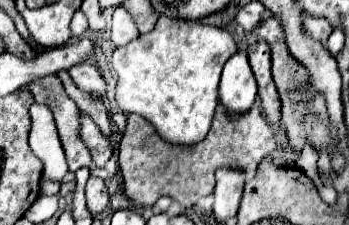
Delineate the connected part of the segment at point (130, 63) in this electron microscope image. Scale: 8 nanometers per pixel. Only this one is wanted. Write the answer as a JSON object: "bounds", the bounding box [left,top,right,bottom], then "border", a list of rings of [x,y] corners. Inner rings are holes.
{"bounds":[113,17,237,145],"border":[[[159,17],[155,29],[151,33],[139,35],[131,43],[117,47],[113,53],[113,69],[117,71],[117,105],[123,113],[137,113],[147,119],[157,135],[173,145],[195,145],[199,143],[213,121],[213,113],[219,105],[217,85],[219,75],[229,57],[237,53],[237,45],[229,31],[203,25],[197,21],[171,21],[167,17]]]}

